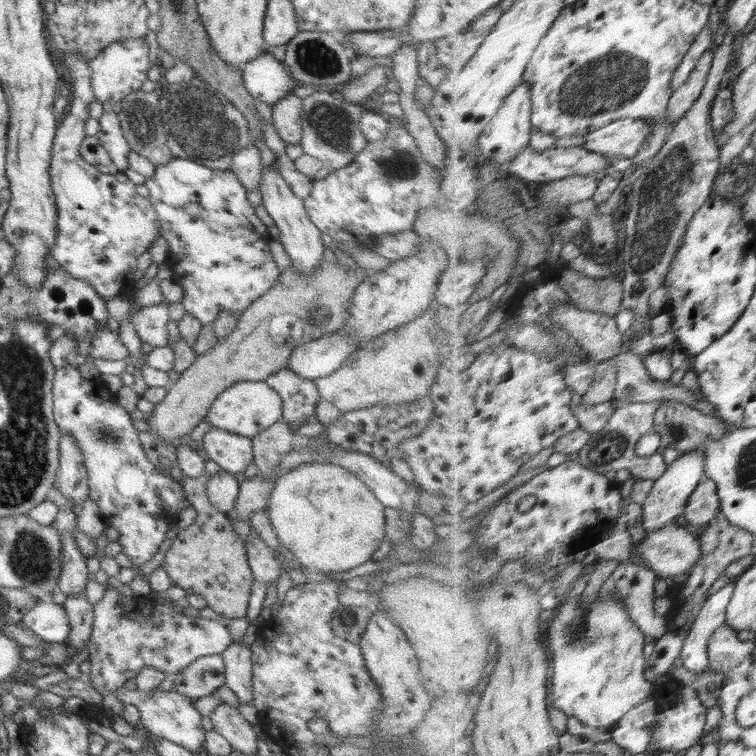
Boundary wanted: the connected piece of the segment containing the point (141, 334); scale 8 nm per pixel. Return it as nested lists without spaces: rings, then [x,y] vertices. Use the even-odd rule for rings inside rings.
[[[167,305],[133,307],[130,316],[132,324],[137,330],[136,334],[142,342],[153,347],[171,346],[168,343],[171,338],[166,329],[166,325],[170,321]]]

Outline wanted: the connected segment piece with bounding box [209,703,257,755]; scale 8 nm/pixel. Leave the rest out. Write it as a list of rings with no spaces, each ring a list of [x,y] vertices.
[[[222,703],[210,713],[213,730],[228,739],[233,750],[242,754],[257,755],[257,736],[252,725],[244,719],[237,708]]]

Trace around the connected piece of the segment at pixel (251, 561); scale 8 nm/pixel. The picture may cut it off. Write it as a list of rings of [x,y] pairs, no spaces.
[[[250,530],[248,542],[245,544],[247,554],[248,568],[252,571],[253,578],[256,581],[269,585],[278,579],[283,571],[278,565],[272,550],[261,540],[256,530]]]

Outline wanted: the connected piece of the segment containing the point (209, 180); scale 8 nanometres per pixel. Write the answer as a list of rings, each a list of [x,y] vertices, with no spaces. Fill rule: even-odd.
[[[174,157],[170,162],[156,166],[155,173],[150,178],[145,179],[144,186],[149,190],[147,199],[156,209],[159,224],[161,225],[161,236],[165,238],[166,242],[169,244],[169,264],[175,276],[178,276],[178,278],[175,278],[175,281],[178,282],[178,285],[183,289],[184,295],[181,299],[181,303],[186,313],[194,316],[202,325],[212,324],[216,320],[216,317],[224,311],[233,312],[240,316],[252,302],[260,298],[263,294],[268,293],[269,290],[272,289],[272,286],[275,286],[281,272],[278,271],[278,267],[272,259],[272,253],[270,253],[268,244],[271,238],[268,233],[268,228],[262,223],[262,220],[258,218],[256,213],[254,213],[252,203],[246,199],[247,190],[245,186],[239,181],[239,178],[231,169],[211,169],[188,159]]]

